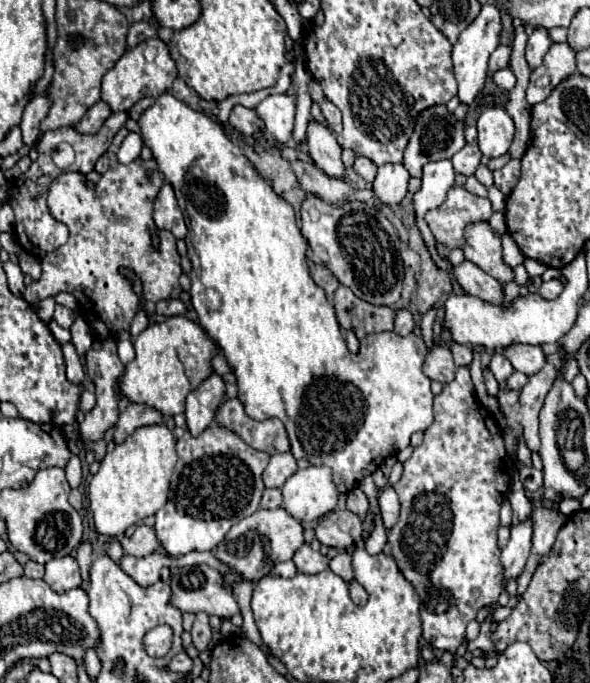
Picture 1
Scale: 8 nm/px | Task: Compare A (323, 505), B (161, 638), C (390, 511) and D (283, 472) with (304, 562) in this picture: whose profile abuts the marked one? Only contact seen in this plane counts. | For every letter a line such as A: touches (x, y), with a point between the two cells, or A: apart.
A: apart
B: apart
C: apart
D: apart

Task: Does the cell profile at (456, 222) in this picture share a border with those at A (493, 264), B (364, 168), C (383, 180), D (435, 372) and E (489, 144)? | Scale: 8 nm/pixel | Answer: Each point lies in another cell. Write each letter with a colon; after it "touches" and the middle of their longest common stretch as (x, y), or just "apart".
A: touches (466, 227)
B: apart
C: apart
D: apart
E: apart

